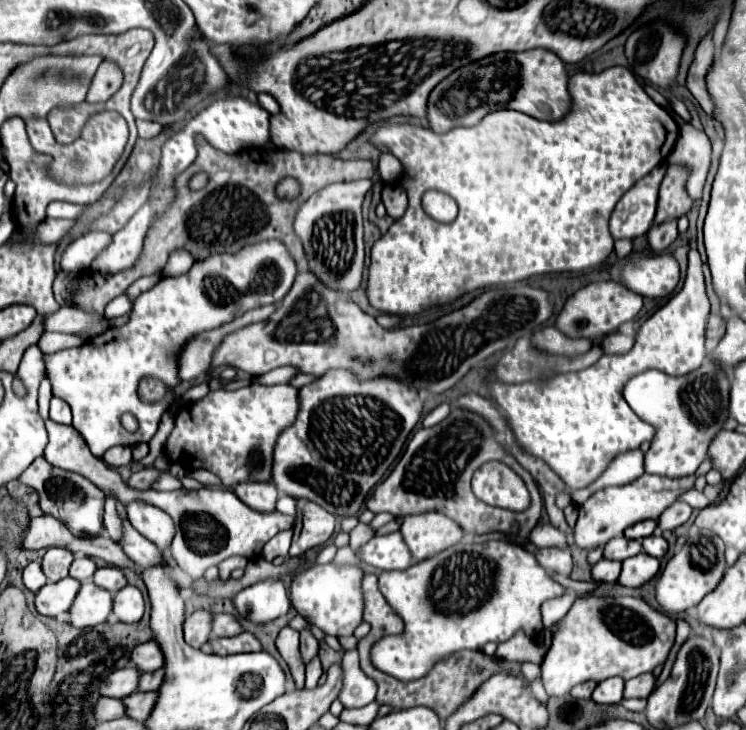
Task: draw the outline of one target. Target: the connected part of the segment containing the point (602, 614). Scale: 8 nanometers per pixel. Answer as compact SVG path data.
M585 596L575 600L567 616L563 618L563 624L559 632L553 638L553 644L549 652L545 654L545 660L541 664L543 672L543 686L549 696L565 696L575 684L593 680L601 682L611 676L619 676L623 680L635 678L645 672L653 672L657 666L665 664L671 648L675 644L675 620L667 614L651 608L645 600L633 598L633 596Z

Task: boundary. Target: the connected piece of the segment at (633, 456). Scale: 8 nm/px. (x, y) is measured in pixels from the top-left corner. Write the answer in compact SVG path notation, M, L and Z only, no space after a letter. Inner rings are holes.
M641 450L625 452L625 454L617 456L611 462L611 466L603 472L603 476L597 482L593 482L587 488L575 490L573 492L573 502L579 504L577 500L581 496L585 496L585 490L593 490L593 494L595 494L597 490L603 490L607 486L623 486L623 484L629 484L631 480L637 480L641 474L643 474L643 452Z

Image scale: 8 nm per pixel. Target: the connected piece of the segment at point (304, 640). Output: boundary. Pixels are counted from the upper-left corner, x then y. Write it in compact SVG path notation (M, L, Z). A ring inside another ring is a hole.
M305 628L301 630L301 656L305 662L309 662L319 650L319 640Z

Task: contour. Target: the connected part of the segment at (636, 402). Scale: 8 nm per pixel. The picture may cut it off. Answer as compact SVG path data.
M707 358L701 368L685 376L669 376L659 370L647 370L629 380L623 394L631 410L635 410L635 414L643 422L655 428L651 448L645 454L645 472L649 474L661 474L669 478L693 474L699 468L699 464L707 458L707 444L711 444L711 440L719 434L725 420L729 418L729 378L723 376L719 364L711 364L711 358Z

